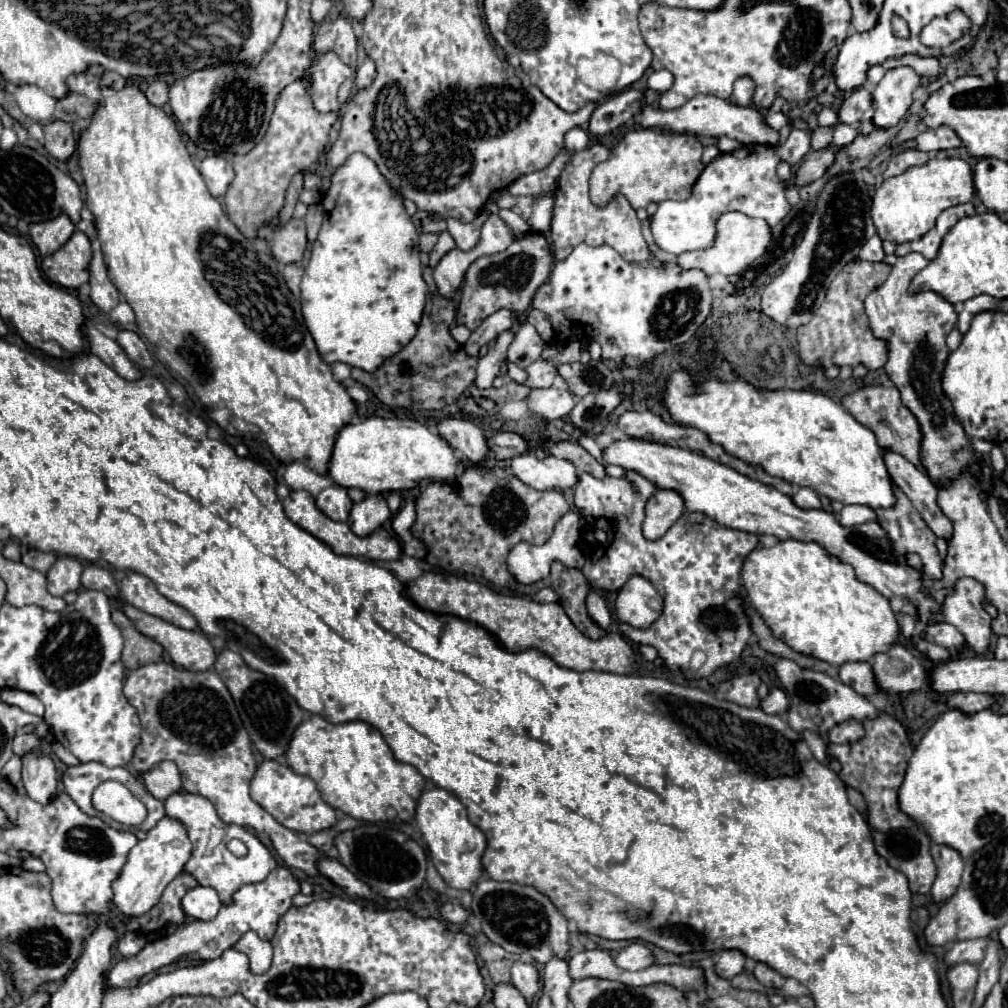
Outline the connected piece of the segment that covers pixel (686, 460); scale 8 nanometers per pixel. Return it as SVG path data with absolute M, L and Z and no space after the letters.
M627 438L615 440L603 448L605 464L617 464L625 470L633 470L653 482L659 490L675 490L685 504L687 512L701 512L711 520L717 520L721 526L743 530L751 534L771 534L779 540L801 540L801 542L817 542L831 556L841 562L853 566L857 578L869 586L873 586L885 598L905 596L909 598L917 610L919 620L923 624L941 622L941 606L925 592L921 572L907 566L901 554L895 554L893 546L887 540L871 540L857 532L855 528L845 528L837 522L835 514L827 510L803 510L797 508L791 496L781 494L771 486L763 486L737 470L723 466L707 456L695 454L687 448Z

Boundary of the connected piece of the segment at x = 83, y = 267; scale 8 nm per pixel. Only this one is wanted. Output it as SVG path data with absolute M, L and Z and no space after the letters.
M75 230L75 234L55 254L41 260L41 270L51 282L63 288L79 288L89 280L89 260L91 244L83 232Z

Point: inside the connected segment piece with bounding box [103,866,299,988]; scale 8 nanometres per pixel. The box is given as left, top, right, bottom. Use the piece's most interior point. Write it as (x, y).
(258, 907)

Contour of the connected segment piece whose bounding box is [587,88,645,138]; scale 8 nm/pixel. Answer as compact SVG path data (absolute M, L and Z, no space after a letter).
M627 88L623 92L617 92L613 96L605 98L603 102L599 102L599 106L595 108L595 112L589 120L587 132L591 136L601 138L601 136L613 132L615 128L619 128L621 124L625 124L631 116L635 116L641 110L643 94L645 94L645 90Z

